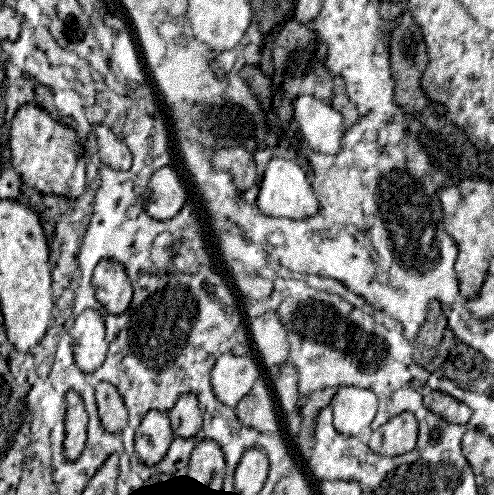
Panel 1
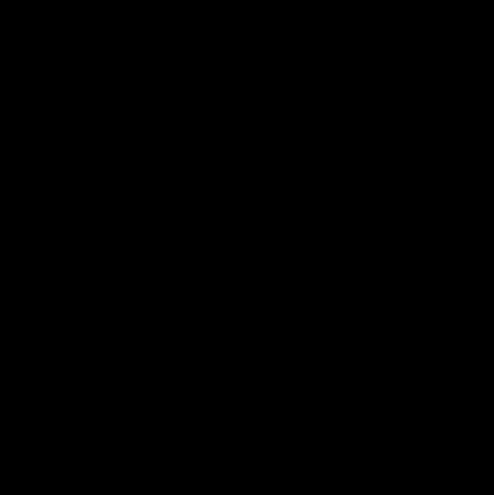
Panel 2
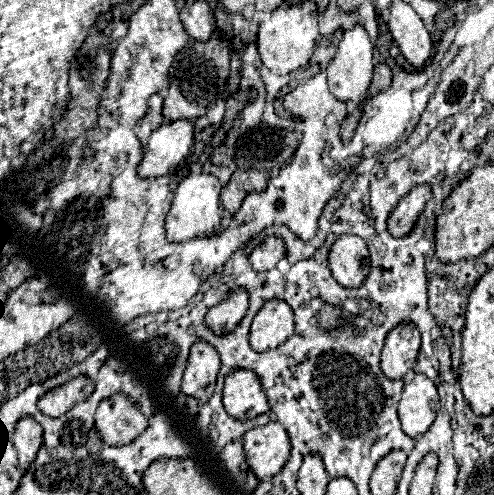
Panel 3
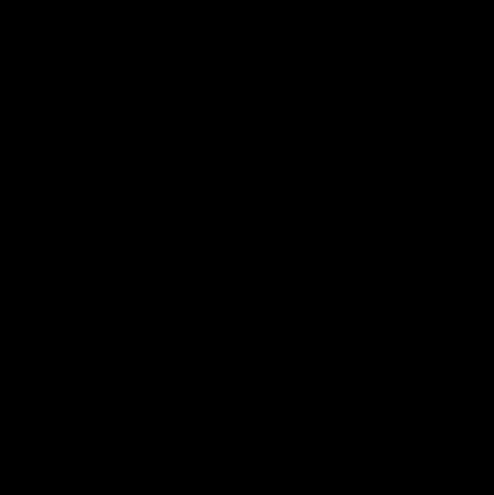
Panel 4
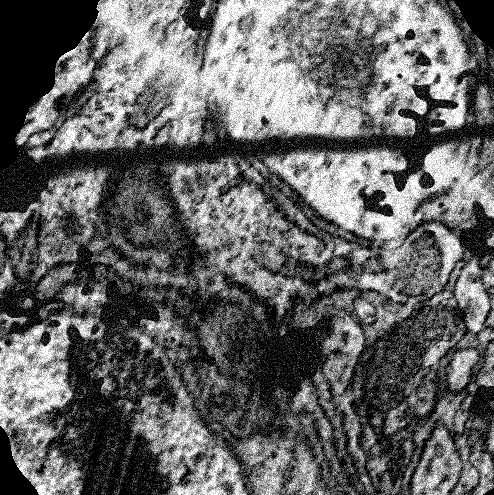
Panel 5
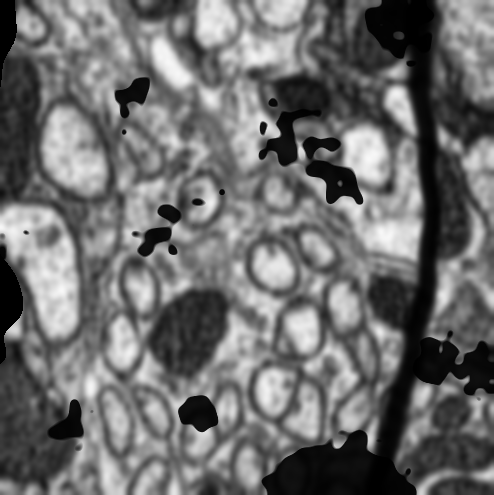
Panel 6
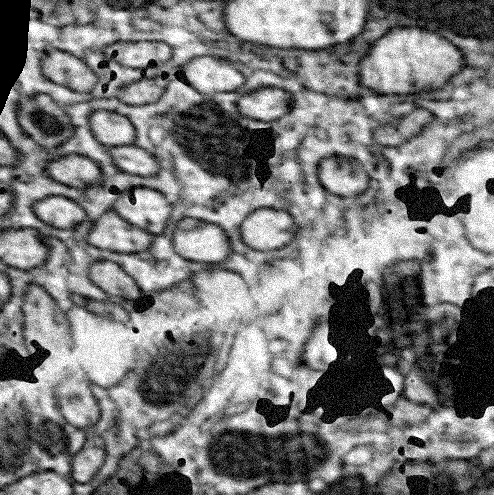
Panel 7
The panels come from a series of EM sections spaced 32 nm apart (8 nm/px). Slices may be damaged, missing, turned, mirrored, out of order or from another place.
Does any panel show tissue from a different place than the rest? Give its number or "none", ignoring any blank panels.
5

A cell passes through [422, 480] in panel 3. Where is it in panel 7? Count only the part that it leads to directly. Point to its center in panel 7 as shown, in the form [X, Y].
[144, 53]

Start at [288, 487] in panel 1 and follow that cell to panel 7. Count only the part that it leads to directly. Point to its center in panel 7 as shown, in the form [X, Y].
[22, 248]

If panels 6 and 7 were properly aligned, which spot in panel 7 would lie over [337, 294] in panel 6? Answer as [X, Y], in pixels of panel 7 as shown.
[231, 283]

